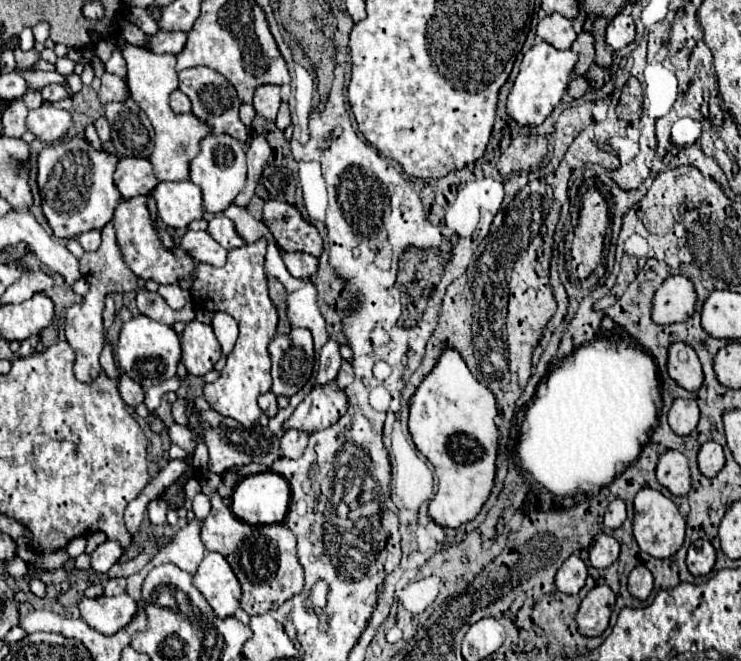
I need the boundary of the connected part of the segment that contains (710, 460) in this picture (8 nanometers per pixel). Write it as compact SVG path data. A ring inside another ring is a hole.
M704 442L698 452L698 468L706 478L714 478L724 466L724 450L718 442Z

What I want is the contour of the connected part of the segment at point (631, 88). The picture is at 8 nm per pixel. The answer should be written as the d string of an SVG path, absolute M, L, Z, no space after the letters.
M630 76L622 88L616 116L624 122L638 122L642 118L642 86L634 76Z

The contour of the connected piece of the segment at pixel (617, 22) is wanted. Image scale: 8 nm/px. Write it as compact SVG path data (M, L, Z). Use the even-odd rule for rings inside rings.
M624 10L620 12L606 28L606 44L614 50L624 48L626 44L630 44L636 36L636 28L634 28L634 20L632 16Z

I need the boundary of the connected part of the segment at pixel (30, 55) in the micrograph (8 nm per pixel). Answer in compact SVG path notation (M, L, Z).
M16 48L14 56L16 56L16 68L18 70L30 70L40 60L40 54L34 48L28 52L22 52L20 48Z

